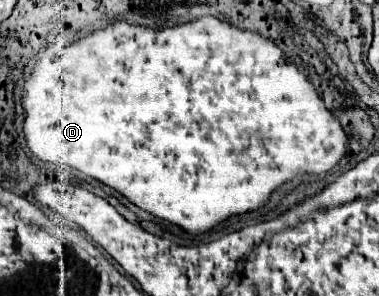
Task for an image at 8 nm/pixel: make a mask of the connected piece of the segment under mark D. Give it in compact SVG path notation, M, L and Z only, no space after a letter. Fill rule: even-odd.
M201 16L187 24L177 24L171 28L147 28L129 22L115 22L103 30L95 30L93 34L77 42L55 42L45 48L45 52L41 52L39 60L35 62L29 78L25 80L21 100L25 110L23 138L27 142L27 148L39 160L75 168L111 186L141 210L167 220L189 234L203 234L231 216L263 208L269 202L269 196L281 184L293 180L299 174L327 172L347 154L347 134L341 128L339 120L325 106L309 78L285 58L281 48L257 32L241 30L215 16Z

